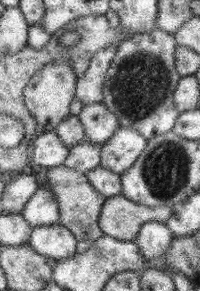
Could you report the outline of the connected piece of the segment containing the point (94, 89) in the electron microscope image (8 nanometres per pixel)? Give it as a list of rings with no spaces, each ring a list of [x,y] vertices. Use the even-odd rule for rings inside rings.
[[[114,44],[96,52],[91,59],[88,71],[82,77],[79,77],[77,96],[84,105],[104,101],[104,84],[107,80],[107,73],[111,68],[112,60],[115,58],[117,46]]]

